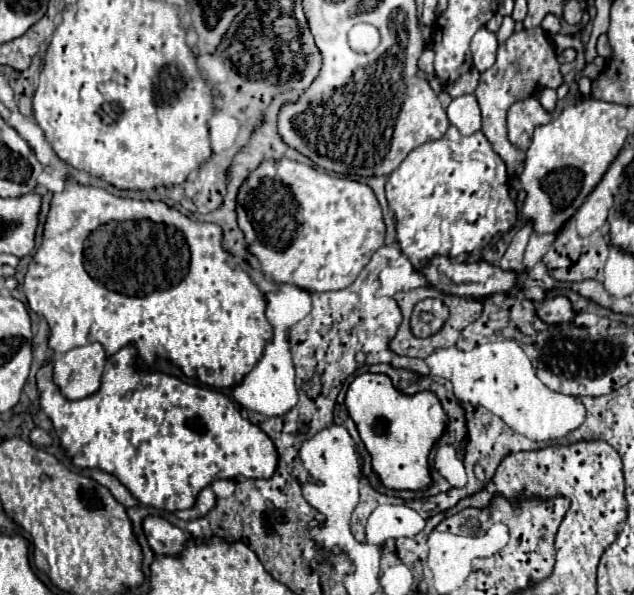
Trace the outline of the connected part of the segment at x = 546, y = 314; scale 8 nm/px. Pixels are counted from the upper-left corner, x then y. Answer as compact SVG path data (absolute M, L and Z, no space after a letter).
M552 297L544 299L542 307L538 307L538 317L546 323L568 323L574 319L574 309L568 297Z

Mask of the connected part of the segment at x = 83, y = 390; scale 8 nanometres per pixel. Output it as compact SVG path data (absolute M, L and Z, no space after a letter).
M100 343L76 347L54 363L54 381L66 399L82 399L98 391L106 353Z

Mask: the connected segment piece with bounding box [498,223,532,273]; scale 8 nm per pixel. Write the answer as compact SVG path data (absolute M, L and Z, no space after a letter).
M526 223L526 225L514 235L514 239L512 239L512 243L508 245L504 257L500 259L498 267L500 267L502 271L514 271L514 273L522 273L522 271L524 271L522 259L524 259L524 249L526 249L526 245L528 245L530 235L532 235L532 225Z

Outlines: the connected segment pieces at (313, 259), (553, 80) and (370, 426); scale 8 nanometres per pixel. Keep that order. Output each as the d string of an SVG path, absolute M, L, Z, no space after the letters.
M264 159L238 189L236 215L246 245L258 257L260 271L268 279L316 293L348 287L382 247L386 235L382 207L366 183L332 177L292 159Z
M536 27L536 29L524 29L520 33L512 33L504 45L498 47L496 63L480 75L480 83L474 91L474 97L480 105L482 111L482 133L486 139L492 143L494 151L502 157L502 161L508 167L508 175L520 175L522 163L524 163L524 151L516 149L508 141L506 133L506 111L508 107L518 101L532 97L538 87L552 87L556 89L562 85L562 75L560 75L560 63L556 61L556 51L552 43L548 41L546 33Z
M362 373L358 375L346 389L344 405L348 415L356 423L360 439L372 457L372 471L380 477L380 483L388 489L410 489L410 491L424 491L432 485L428 455L434 443L444 435L444 427L448 427L448 415L440 405L440 399L432 391L420 391L414 395L404 395L396 391L392 379L380 373Z

